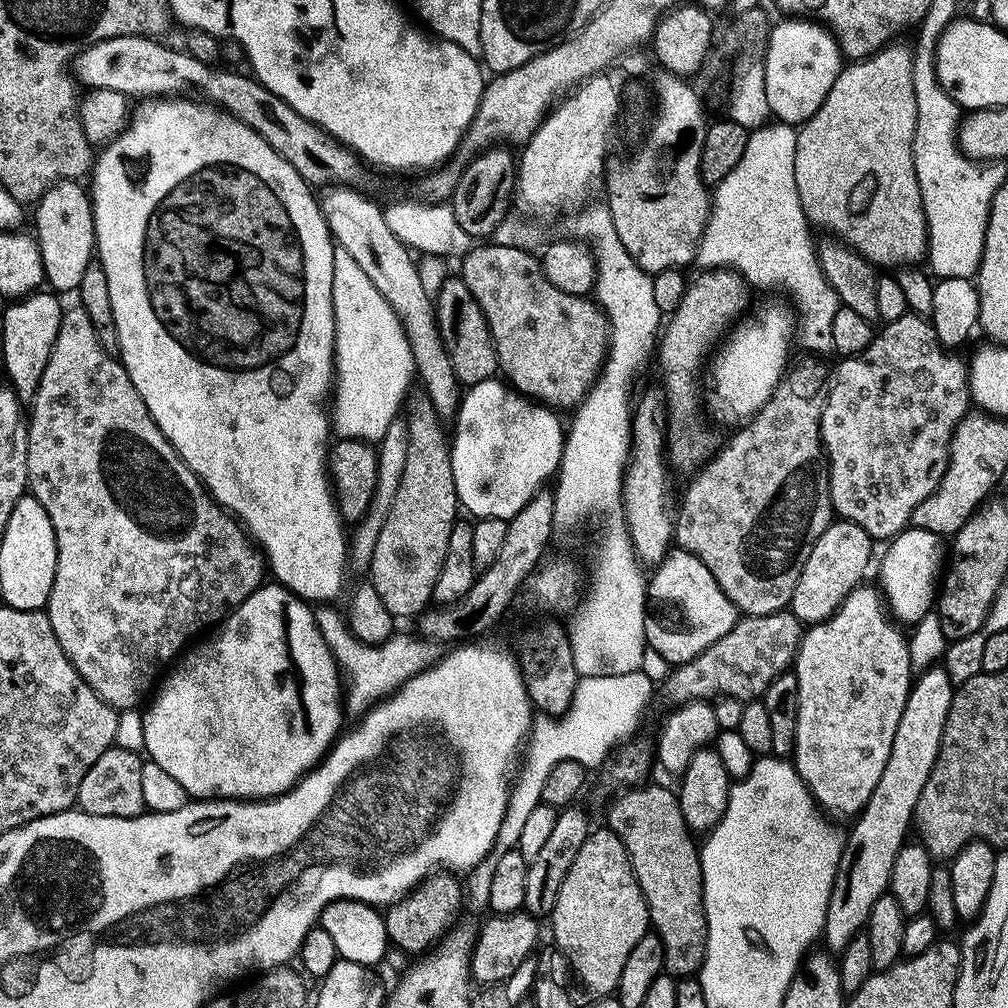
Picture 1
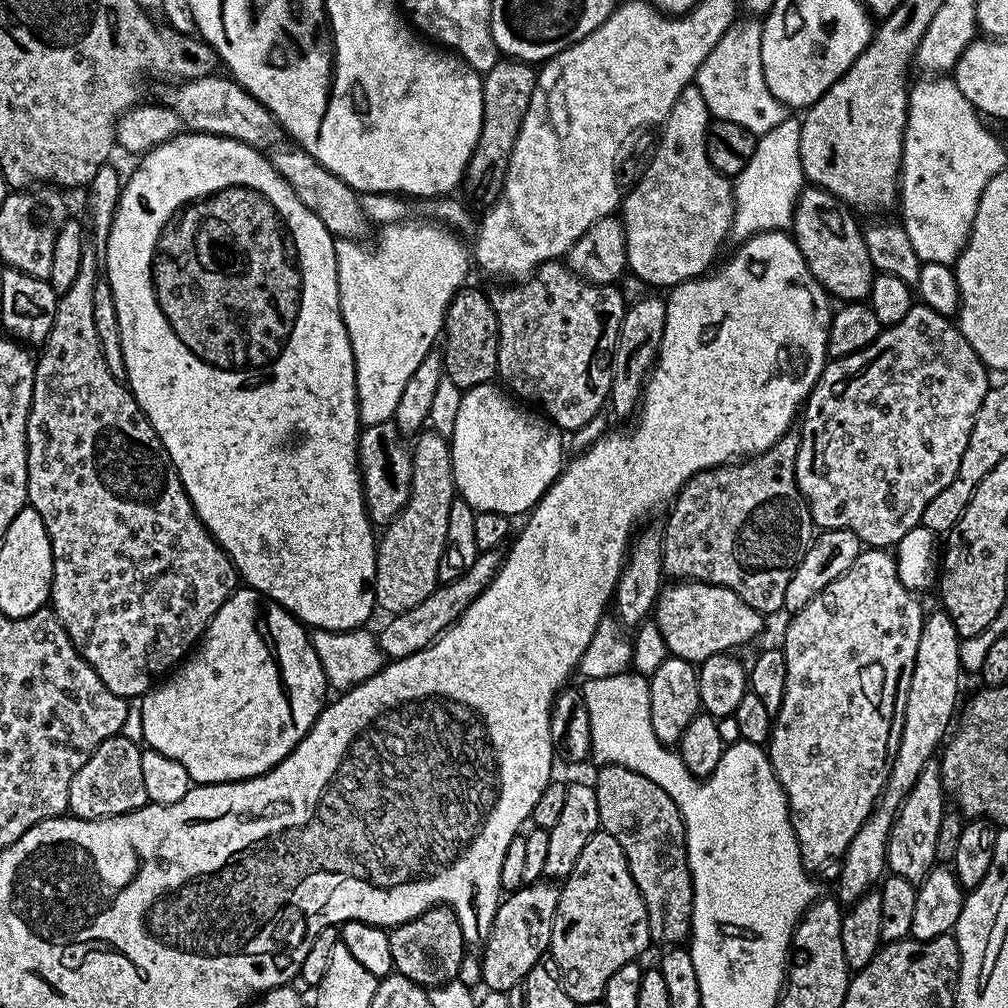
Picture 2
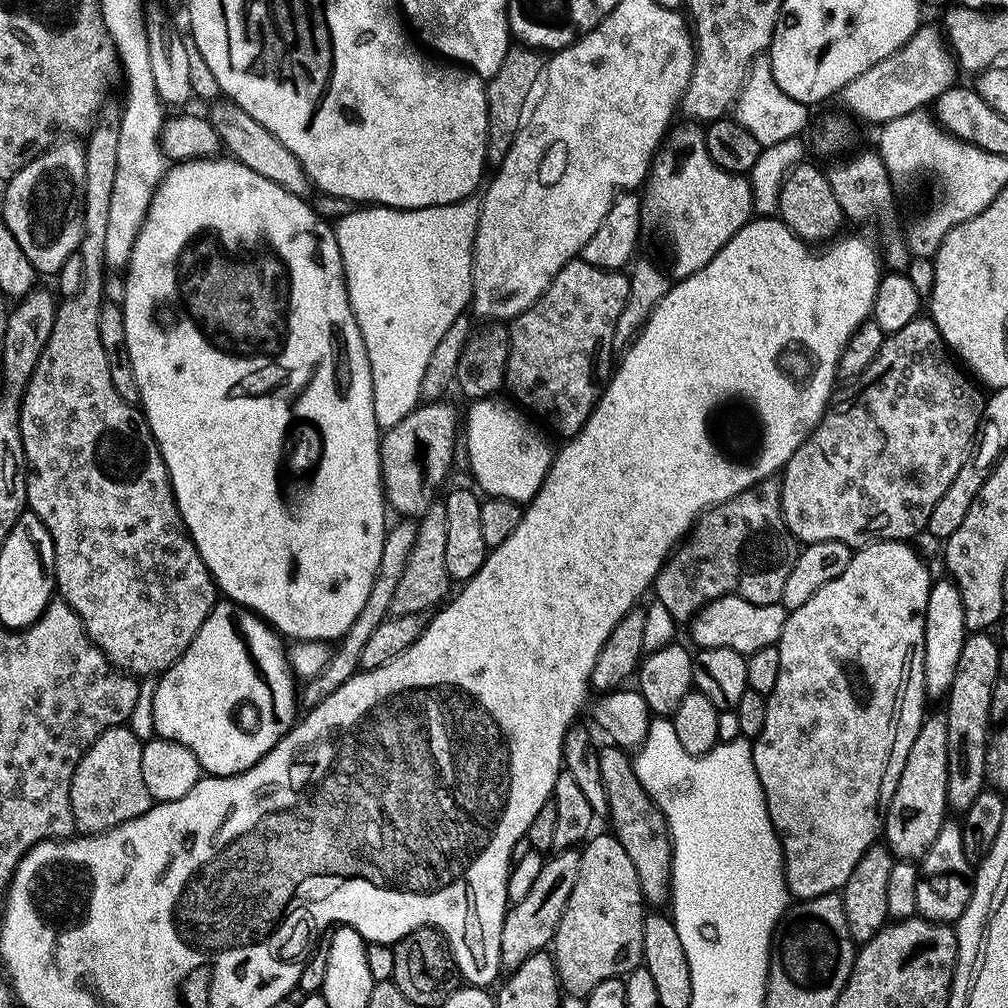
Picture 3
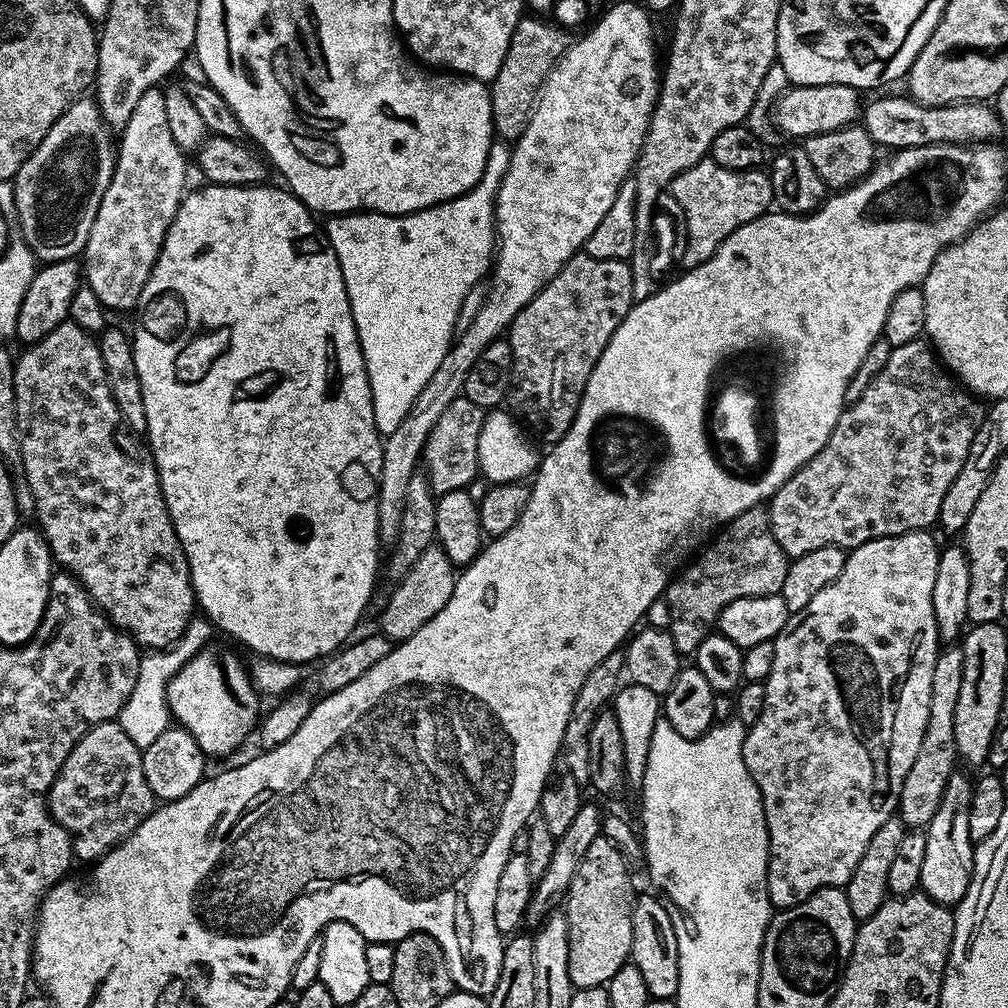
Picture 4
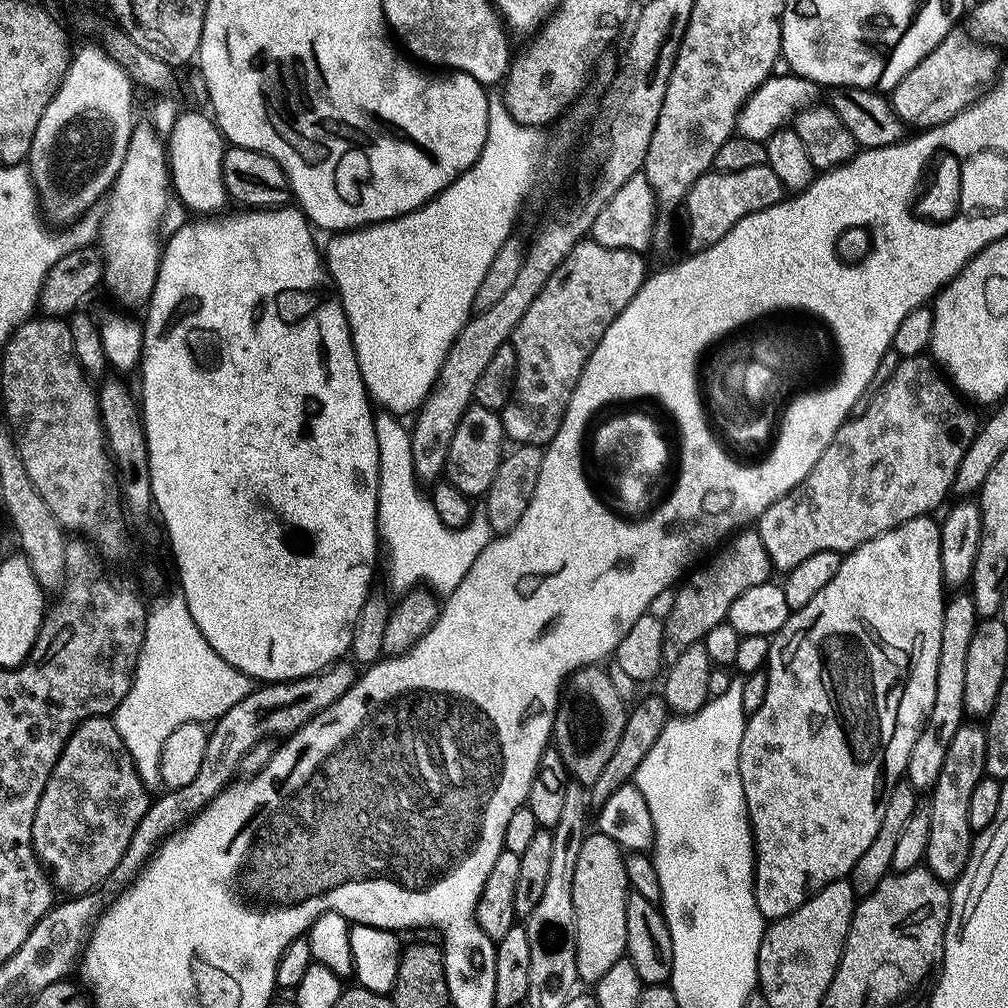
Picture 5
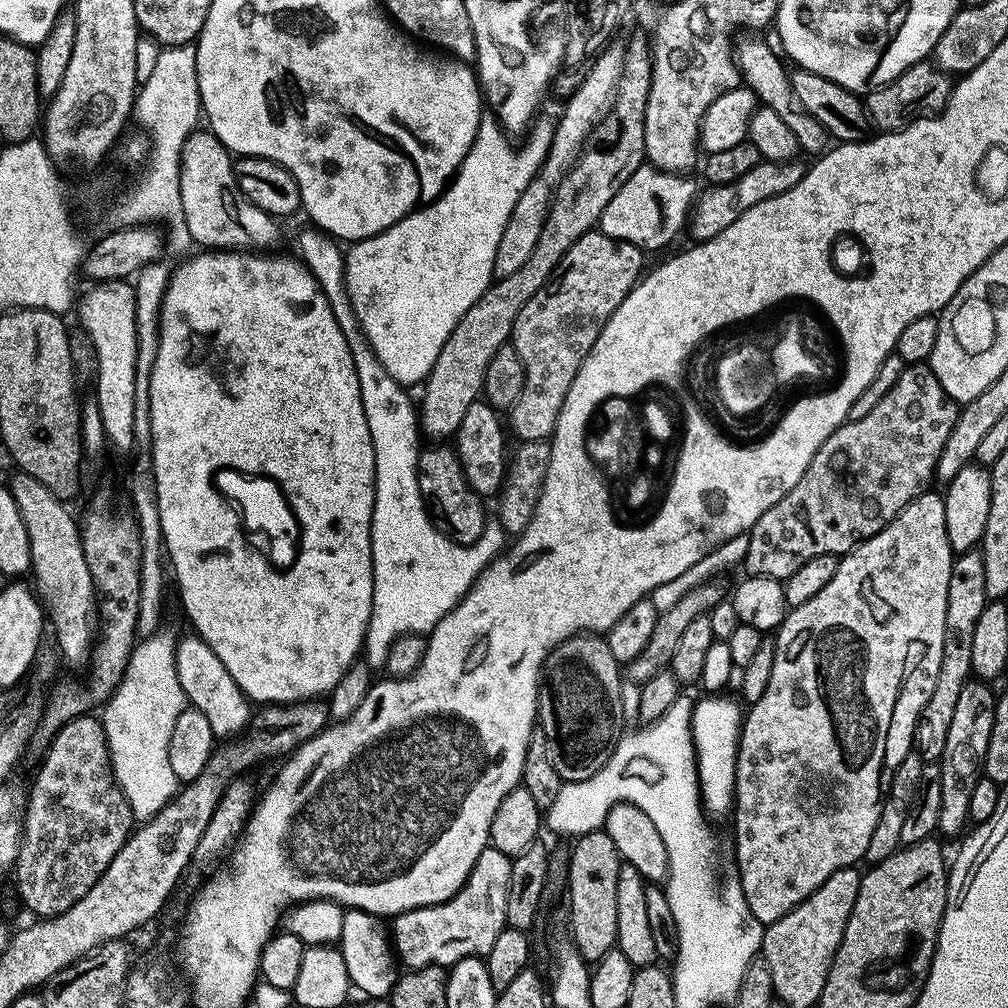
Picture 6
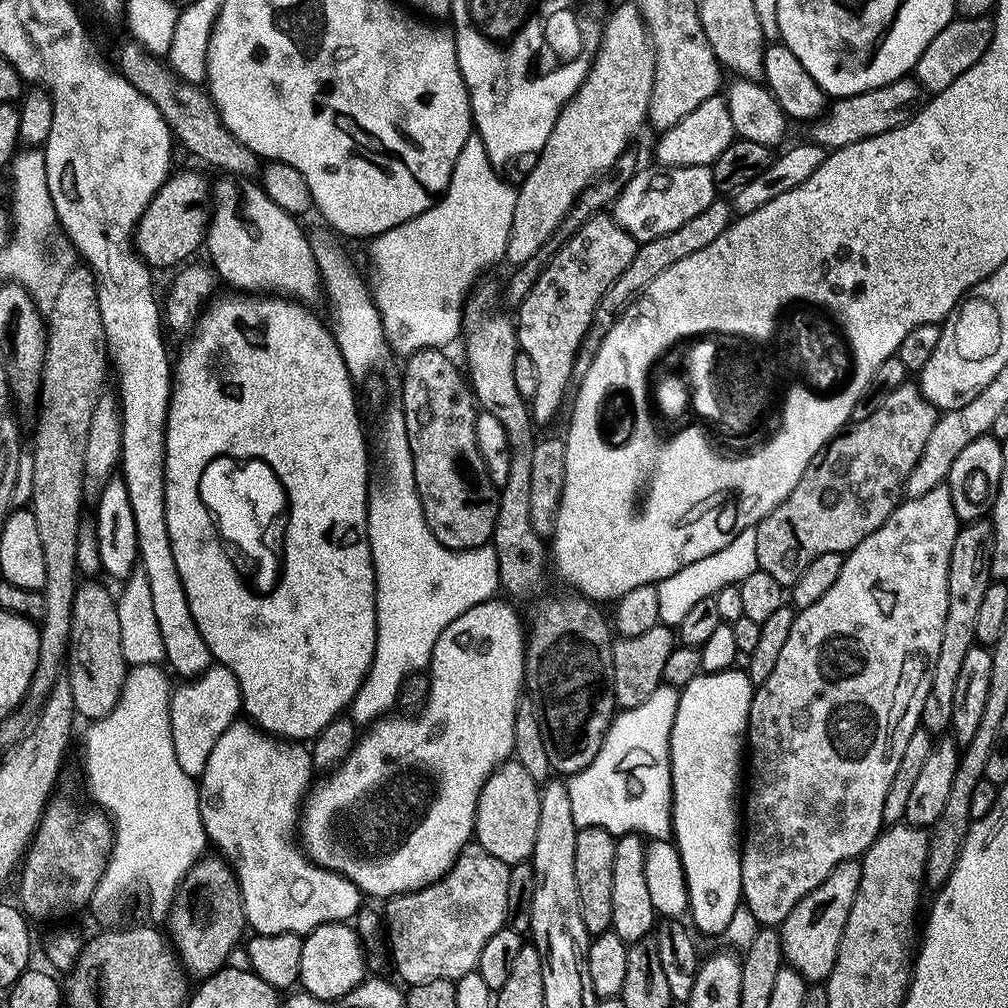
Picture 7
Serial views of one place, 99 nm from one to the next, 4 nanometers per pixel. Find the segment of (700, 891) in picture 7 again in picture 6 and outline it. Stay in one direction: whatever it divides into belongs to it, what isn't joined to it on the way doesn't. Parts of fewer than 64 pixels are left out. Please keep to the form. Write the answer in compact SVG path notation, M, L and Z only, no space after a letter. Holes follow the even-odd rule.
M708 694L695 701L692 710L692 746L696 750L696 775L705 813L716 816L731 813L736 794L736 754L742 727L742 708L724 694Z

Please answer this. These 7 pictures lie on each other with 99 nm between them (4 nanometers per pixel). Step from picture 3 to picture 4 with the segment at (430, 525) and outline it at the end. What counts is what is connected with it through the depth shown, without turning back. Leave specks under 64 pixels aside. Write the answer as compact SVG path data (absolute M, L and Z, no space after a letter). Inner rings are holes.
M431 546L421 554L413 568L398 581L396 588L392 592L392 597L388 600L388 605L384 608L384 613L378 619L378 628L383 635L393 642L399 642L418 634L446 602L454 594L456 585L457 569L450 562L450 558L438 546Z

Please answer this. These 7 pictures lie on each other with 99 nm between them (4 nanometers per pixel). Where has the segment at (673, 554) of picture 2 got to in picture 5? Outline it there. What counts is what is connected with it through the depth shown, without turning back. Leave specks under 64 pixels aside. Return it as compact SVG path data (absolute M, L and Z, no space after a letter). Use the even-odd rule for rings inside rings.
M737 531L716 554L709 564L702 565L692 577L689 575L675 589L670 614L663 617L664 638L667 644L664 649L665 661L675 660L677 650L701 643L714 626L727 621L730 606L734 606L734 598L738 598L738 594L750 590L750 586L769 583L771 576L768 575L773 575L774 569L766 554L766 548L762 546L759 531Z

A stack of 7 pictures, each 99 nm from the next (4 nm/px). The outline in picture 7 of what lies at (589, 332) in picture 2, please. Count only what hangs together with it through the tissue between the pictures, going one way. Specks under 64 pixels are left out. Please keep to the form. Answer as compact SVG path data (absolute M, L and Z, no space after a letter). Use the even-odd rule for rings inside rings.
M597 214L590 217L581 228L577 228L575 232L567 237L567 239L568 241L566 241L565 244L553 254L552 261L549 259L547 263L545 263L544 269L540 272L540 276L534 282L534 286L525 294L523 302L518 305L520 317L517 315L514 320L516 326L516 342L519 351L524 352L526 358L530 358L530 362L534 362L535 376L538 377L538 386L534 390L532 397L530 397L530 411L532 413L532 419L537 425L548 424L559 414L560 407L564 404L564 395L568 392L568 383L572 380L572 372L575 373L577 371L576 355L582 346L582 338L586 338L586 330L590 330L590 326L596 318L596 311L602 302L602 294L606 294L606 290L610 286L614 286L618 274L622 274L622 270L626 270L626 266L630 266L630 262L634 262L634 254L638 247L638 241L636 241L629 232L622 230L622 226L618 226L616 221L608 214Z

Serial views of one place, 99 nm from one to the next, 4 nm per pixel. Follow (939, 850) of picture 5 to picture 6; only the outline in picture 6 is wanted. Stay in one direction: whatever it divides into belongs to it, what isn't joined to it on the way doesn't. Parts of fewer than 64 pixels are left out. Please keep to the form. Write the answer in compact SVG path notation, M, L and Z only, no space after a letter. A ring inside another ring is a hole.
M970 678L958 693L950 731L946 734L946 746L942 746L938 761L942 782L942 814L938 814L938 832L941 837L959 837L965 831L964 824L969 823L970 793L982 779L986 750L990 750L990 730L994 730L997 693L992 692L992 687L991 683L979 678Z

